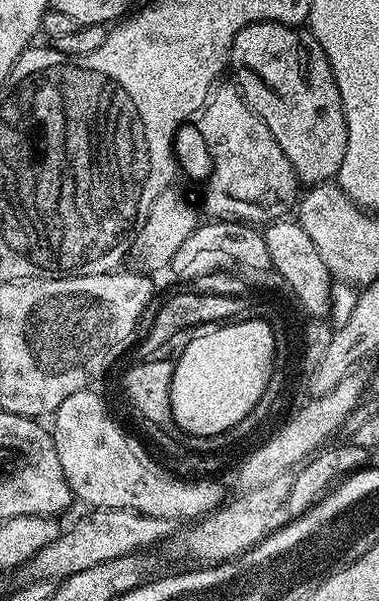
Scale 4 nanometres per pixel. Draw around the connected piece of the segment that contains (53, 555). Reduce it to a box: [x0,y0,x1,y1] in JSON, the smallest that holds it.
[28,508,176,582]

